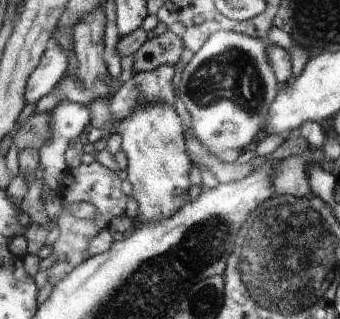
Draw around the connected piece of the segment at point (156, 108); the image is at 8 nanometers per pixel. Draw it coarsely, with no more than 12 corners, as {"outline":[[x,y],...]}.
{"outline":[[144,104],[116,133],[137,224],[172,218],[191,159],[175,107]]}

